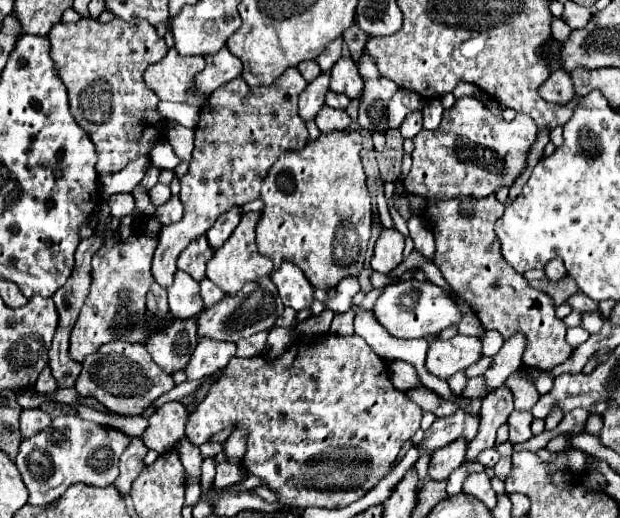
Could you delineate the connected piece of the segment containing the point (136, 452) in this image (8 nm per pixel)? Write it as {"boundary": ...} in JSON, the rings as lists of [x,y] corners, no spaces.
{"boundary":[[[135,435],[131,437],[131,443],[129,447],[125,449],[125,453],[121,455],[121,461],[119,461],[119,477],[117,481],[113,483],[119,491],[131,491],[131,485],[133,481],[139,477],[139,473],[143,471],[145,467],[145,455],[147,455],[147,445],[143,443],[143,437],[141,435]]]}

